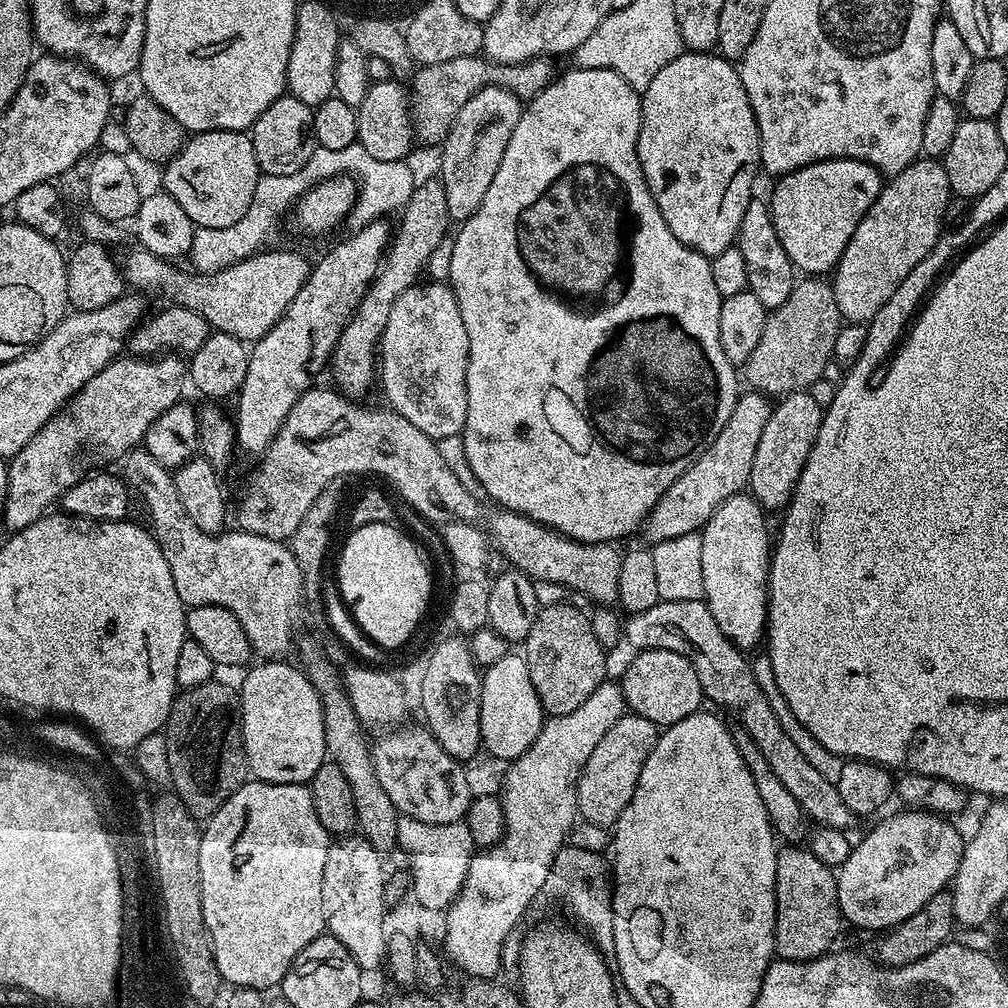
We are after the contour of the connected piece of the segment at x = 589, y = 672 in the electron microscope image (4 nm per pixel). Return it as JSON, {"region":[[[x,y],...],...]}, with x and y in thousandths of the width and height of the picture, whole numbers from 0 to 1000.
{"region":[[[564,597],[545,599],[537,602],[536,608],[530,613],[530,621],[526,621],[526,629],[518,636],[518,650],[526,665],[526,677],[530,677],[530,688],[534,688],[534,696],[540,701],[544,710],[565,708],[565,704],[573,704],[595,679],[600,678],[603,659],[599,656],[601,644],[589,633],[587,616],[584,608],[574,607]]]}

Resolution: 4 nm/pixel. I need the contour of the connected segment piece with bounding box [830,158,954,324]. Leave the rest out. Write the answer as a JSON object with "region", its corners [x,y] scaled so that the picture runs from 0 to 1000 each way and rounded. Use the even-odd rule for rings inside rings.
{"region":[[[911,157],[899,169],[884,176],[874,186],[869,199],[859,208],[855,220],[851,220],[851,228],[847,228],[847,236],[839,240],[839,248],[828,264],[823,281],[827,288],[827,300],[831,300],[831,308],[838,318],[855,321],[867,315],[871,308],[882,298],[883,292],[891,288],[891,280],[927,248],[927,240],[931,240],[935,229],[935,219],[938,212],[938,204],[946,191],[942,185],[942,177],[938,177],[936,162],[929,157]]]}

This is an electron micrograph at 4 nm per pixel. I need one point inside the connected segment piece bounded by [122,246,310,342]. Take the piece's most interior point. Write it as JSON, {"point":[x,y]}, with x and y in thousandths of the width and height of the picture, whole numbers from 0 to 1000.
{"point":[243,298]}

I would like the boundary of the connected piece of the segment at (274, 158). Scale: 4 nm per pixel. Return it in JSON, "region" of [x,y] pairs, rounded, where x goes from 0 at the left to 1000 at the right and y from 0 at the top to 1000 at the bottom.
{"region":[[[289,93],[277,95],[251,121],[248,134],[261,174],[292,173],[292,169],[300,169],[308,161],[308,153],[315,146],[312,137],[312,108],[304,105],[304,101],[296,101]]]}

